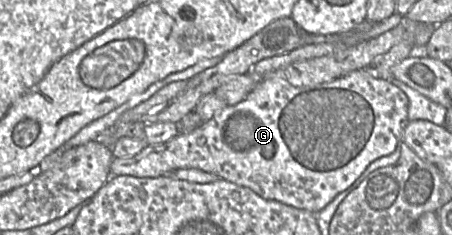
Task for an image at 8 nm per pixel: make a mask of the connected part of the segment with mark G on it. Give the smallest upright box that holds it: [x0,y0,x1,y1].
[110,70,408,214]

